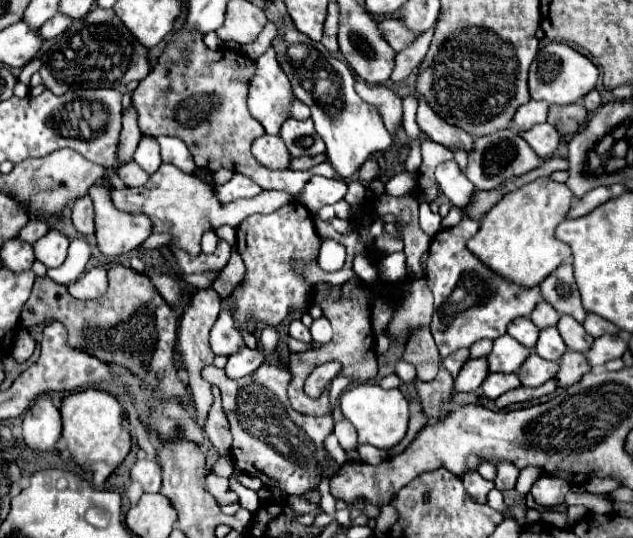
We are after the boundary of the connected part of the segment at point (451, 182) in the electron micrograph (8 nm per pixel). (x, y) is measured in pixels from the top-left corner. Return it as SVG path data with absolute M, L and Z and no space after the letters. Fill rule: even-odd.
M455 160L443 162L443 166L437 166L435 180L439 184L439 190L453 202L453 206L463 208L463 206L469 204L475 186L459 170L459 166L457 166Z

